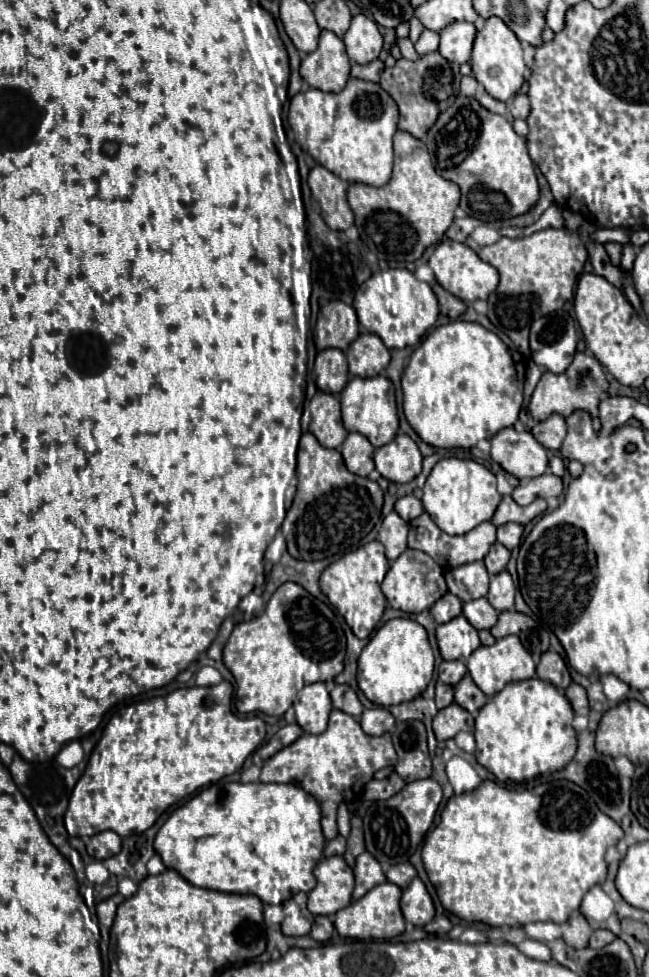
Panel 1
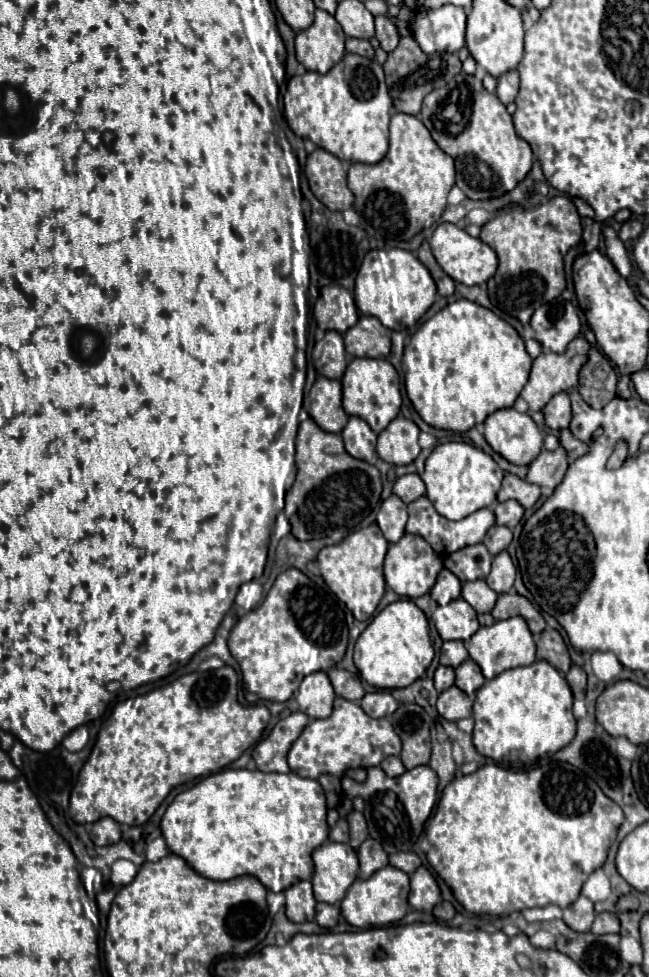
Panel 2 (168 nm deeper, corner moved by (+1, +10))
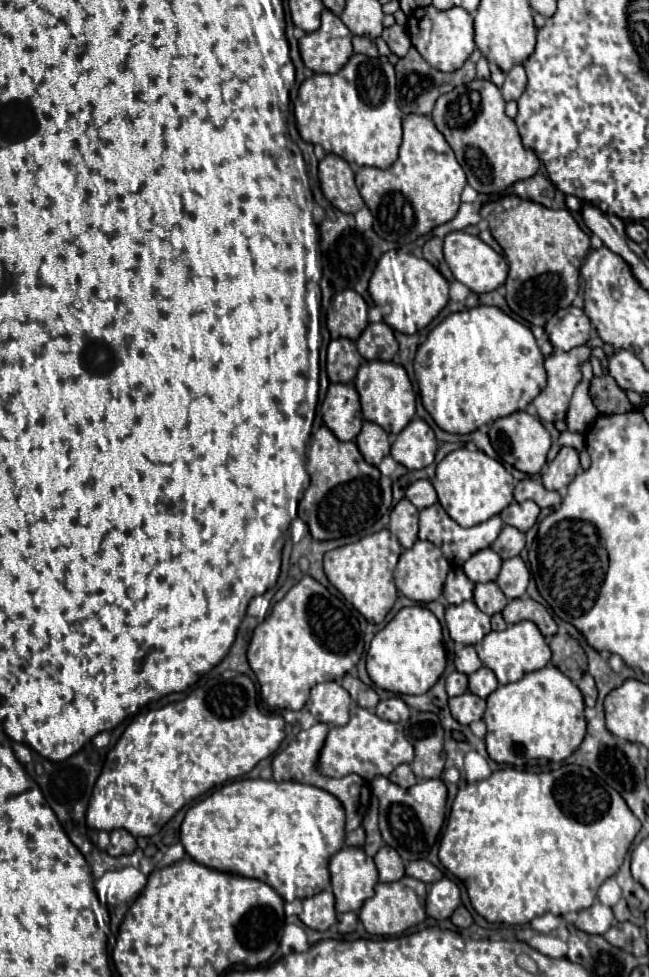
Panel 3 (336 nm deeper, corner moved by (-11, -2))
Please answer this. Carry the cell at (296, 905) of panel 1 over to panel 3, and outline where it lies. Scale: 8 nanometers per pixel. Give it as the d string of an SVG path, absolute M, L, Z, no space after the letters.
M320 892L316 896L304 898L304 912L300 914L300 920L312 928L312 930L328 930L336 922L336 912L334 912L334 896L332 892Z

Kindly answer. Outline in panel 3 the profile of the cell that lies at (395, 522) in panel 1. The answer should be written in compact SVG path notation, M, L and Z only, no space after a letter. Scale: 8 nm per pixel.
M402 498L392 508L388 530L398 536L402 548L412 548L418 540L418 510L408 498Z

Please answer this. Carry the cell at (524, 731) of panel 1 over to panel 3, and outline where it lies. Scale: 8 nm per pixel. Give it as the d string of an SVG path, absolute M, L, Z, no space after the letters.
M548 664L542 670L526 674L520 682L498 686L496 692L492 692L488 696L484 722L488 726L488 734L486 734L488 756L498 764L516 764L518 754L524 756L524 760L544 758L544 760L550 760L550 762L564 762L580 746L580 742L586 736L582 692L572 684L572 680L568 680L568 676L564 676L552 664Z

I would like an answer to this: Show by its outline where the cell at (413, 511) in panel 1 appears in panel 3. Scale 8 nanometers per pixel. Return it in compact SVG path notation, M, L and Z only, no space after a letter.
M416 480L414 484L410 484L408 490L406 490L406 498L408 498L418 510L424 510L424 508L432 506L434 502L438 502L436 490L434 490L434 486L430 484L430 480Z

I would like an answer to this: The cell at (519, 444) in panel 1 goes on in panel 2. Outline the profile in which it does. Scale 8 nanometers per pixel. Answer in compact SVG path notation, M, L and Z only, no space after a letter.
M514 408L492 412L492 416L484 420L484 438L502 458L524 466L540 454L544 442L544 434L536 422Z

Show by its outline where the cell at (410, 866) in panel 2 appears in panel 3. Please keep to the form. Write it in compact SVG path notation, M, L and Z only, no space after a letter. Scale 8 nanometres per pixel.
M414 860L414 862L406 864L406 876L418 878L426 884L434 884L436 880L442 878L442 872L434 864L430 864L428 860Z

